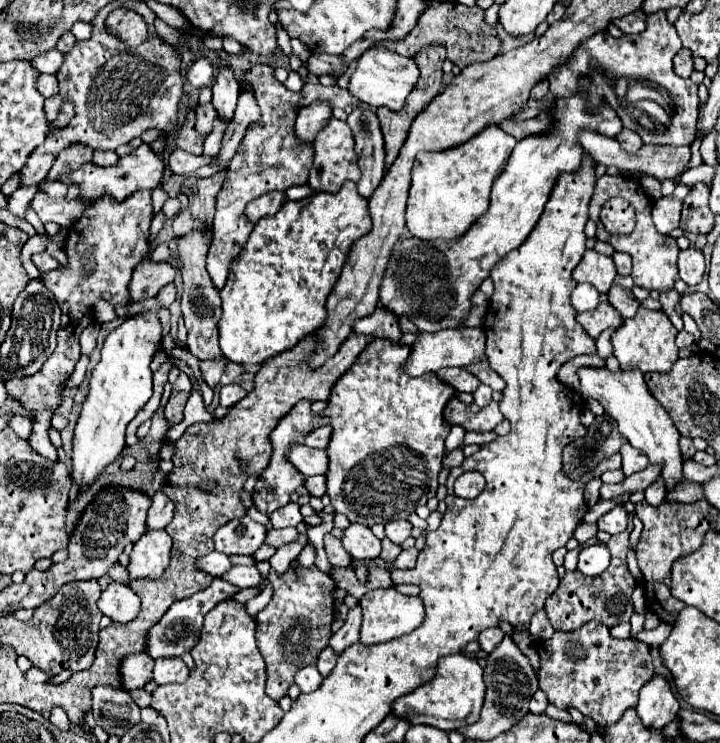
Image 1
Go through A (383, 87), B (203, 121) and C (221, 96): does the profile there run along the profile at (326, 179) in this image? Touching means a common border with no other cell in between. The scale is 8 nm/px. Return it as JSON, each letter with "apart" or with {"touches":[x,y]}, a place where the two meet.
{"A":"apart","B":"apart","C":"apart"}

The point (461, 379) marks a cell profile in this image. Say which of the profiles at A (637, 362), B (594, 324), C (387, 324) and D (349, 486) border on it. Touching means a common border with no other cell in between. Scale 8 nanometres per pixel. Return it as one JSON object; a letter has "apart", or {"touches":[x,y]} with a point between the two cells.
{"A":"apart","B":"apart","C":"apart","D":{"touches":[447,383]}}

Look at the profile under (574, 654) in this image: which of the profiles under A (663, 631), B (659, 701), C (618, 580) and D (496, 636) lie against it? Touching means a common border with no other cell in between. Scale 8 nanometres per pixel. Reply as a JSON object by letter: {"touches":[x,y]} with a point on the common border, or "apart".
{"A":{"touches":[643,641]},"B":{"touches":[641,687]},"C":{"touches":[583,625]},"D":"apart"}

